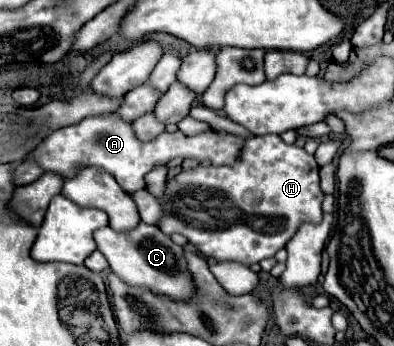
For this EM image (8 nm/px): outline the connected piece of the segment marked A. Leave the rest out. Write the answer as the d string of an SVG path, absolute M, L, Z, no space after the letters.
M109 113L103 117L87 117L77 125L69 125L65 129L57 129L53 137L43 141L29 157L33 157L45 171L57 171L65 177L73 177L81 167L99 167L115 177L125 193L135 193L145 187L145 175L159 167L167 165L171 159L197 159L199 163L209 161L213 165L235 165L237 157L241 157L245 139L227 131L207 129L197 135L183 135L181 131L167 133L163 131L151 141L139 141L133 123L121 119L117 113Z

